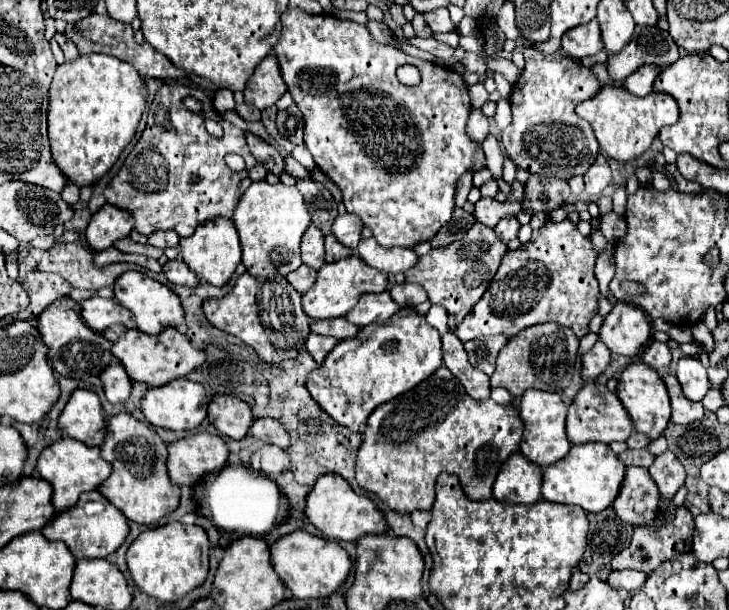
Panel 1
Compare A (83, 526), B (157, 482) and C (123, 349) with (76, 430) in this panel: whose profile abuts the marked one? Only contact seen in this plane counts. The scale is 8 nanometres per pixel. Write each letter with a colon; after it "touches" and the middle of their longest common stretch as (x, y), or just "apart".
A: apart
B: touches (104, 430)
C: apart

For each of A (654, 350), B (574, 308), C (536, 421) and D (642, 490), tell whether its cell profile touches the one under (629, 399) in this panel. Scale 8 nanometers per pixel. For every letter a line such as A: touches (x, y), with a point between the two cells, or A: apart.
A: touches (647, 364)
B: apart
C: apart
D: apart

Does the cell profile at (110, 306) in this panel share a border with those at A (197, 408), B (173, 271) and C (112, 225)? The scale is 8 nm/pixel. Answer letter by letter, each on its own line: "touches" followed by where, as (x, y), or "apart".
A: apart
B: apart
C: apart

